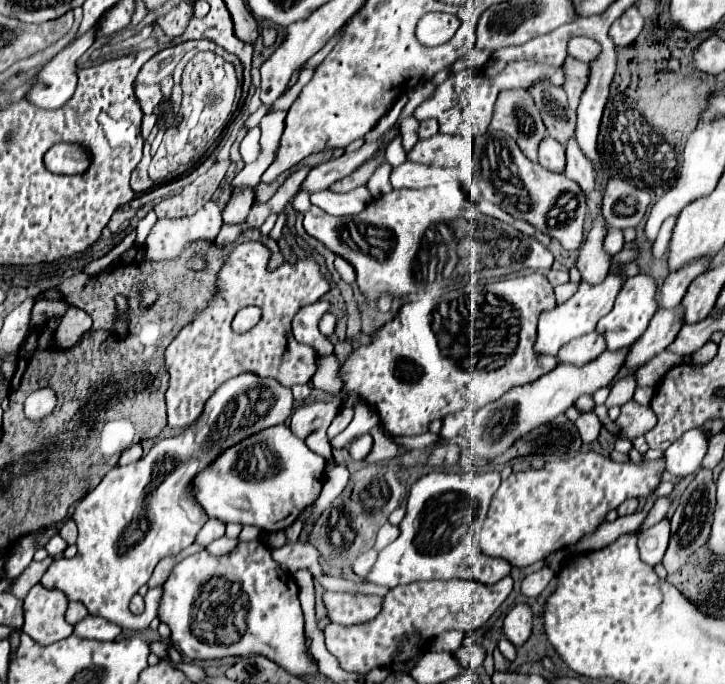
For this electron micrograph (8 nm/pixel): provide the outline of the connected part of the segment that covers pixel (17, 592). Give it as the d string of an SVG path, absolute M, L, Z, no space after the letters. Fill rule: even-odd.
M45 557L43 561L33 561L17 579L13 579L13 583L9 585L9 593L13 593L19 599L25 599L29 589L45 575L43 571L49 569L49 563L53 563L53 557Z

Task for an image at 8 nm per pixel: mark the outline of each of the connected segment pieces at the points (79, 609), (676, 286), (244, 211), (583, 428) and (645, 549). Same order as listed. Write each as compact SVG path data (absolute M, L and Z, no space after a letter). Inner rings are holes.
M71 601L69 603L69 607L67 607L67 621L71 623L71 625L75 625L77 621L81 621L83 617L87 617L89 615L89 611L87 611L87 607L83 605L83 603L77 603L77 601Z
M693 263L693 267L685 267L685 271L669 273L667 279L665 279L665 283L663 283L663 287L661 287L657 305L661 309L675 309L681 303L687 287L689 287L689 283L697 275L701 275L703 271L707 271L707 267L709 267L709 263L705 263L705 267L701 267L701 263Z
M241 191L237 197L229 201L229 205L223 211L223 223L239 223L249 215L249 209L253 205L253 191Z
M593 411L583 413L583 415L575 421L575 425L577 425L579 433L581 433L583 443L591 443L593 439L597 439L597 435L599 435L599 431L601 431L601 421L599 421L599 417L597 417Z
M663 519L655 527L641 533L641 539L637 541L641 559L651 567L659 565L663 561L667 541L669 541L669 519Z

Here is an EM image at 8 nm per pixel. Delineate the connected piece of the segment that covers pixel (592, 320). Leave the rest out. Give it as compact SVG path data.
M609 273L609 277L605 279L605 283L599 283L597 287L589 287L587 283L581 283L577 293L567 299L565 303L557 305L555 309L551 311L543 311L539 315L539 327L537 327L537 341L535 341L535 353L537 355L557 355L557 351L577 339L577 337L583 337L587 333L591 333L597 325L597 321L611 311L613 307L613 301L615 301L615 295L619 293L623 285L623 277L619 273Z

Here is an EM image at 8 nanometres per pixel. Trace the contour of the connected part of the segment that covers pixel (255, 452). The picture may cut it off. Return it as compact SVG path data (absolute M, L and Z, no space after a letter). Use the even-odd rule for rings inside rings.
M281 423L247 437L243 443L225 449L215 461L211 461L201 473L195 475L195 479L191 481L191 489L195 501L213 519L219 519L223 523L255 525L263 531L281 531L287 529L297 519L299 511L305 505L317 499L323 487L323 469L325 459L313 453L299 437L295 437L289 425Z

